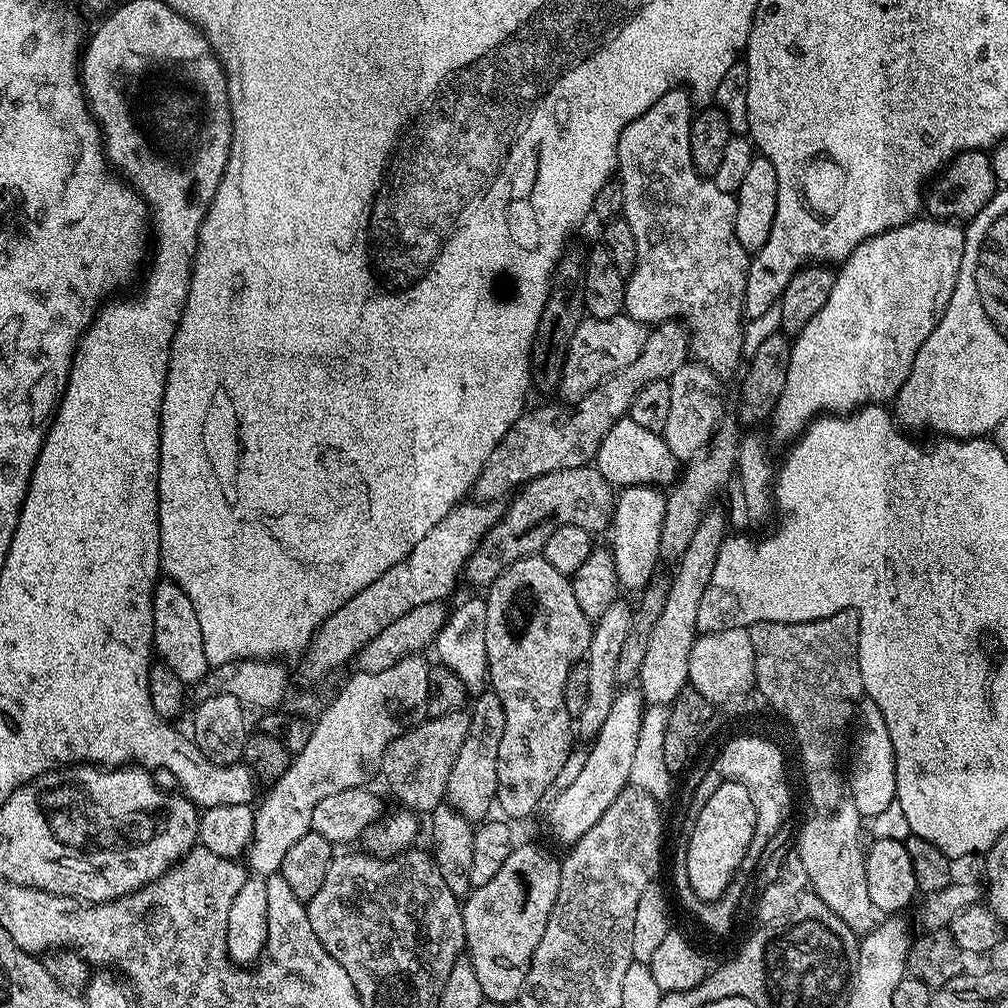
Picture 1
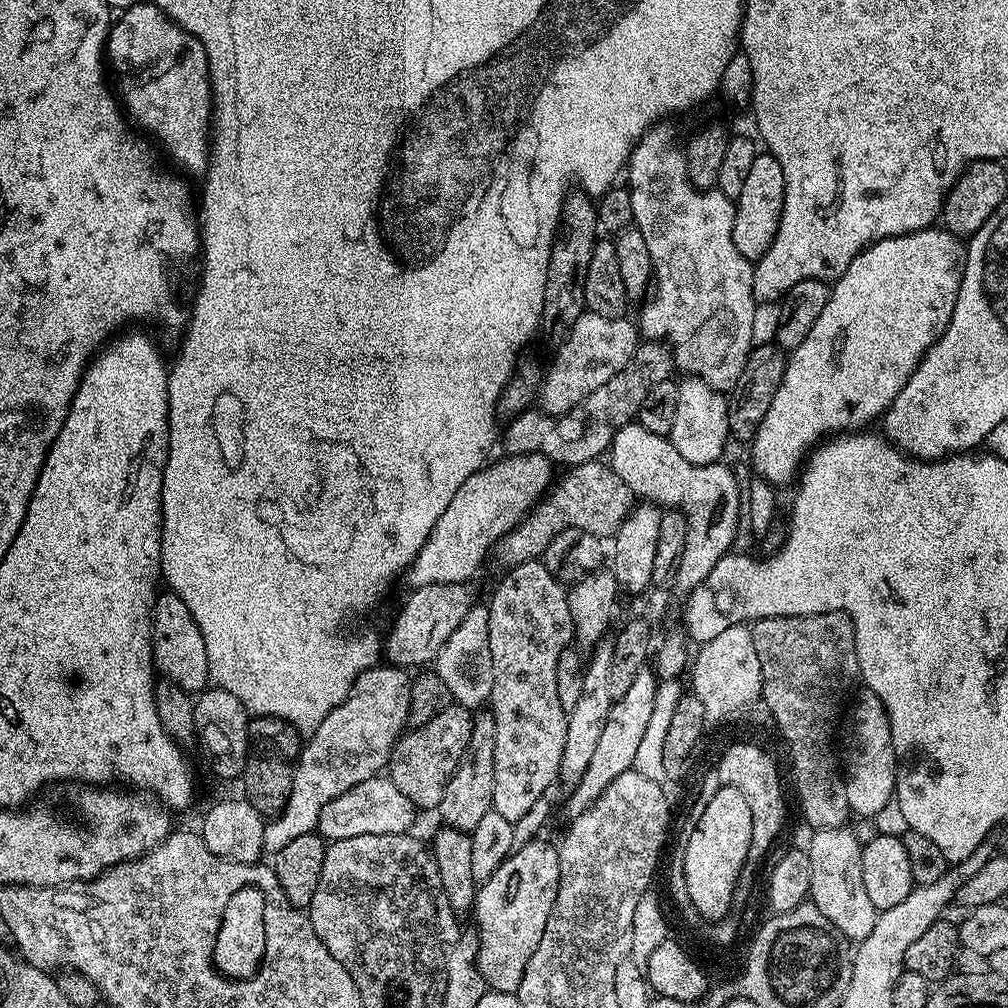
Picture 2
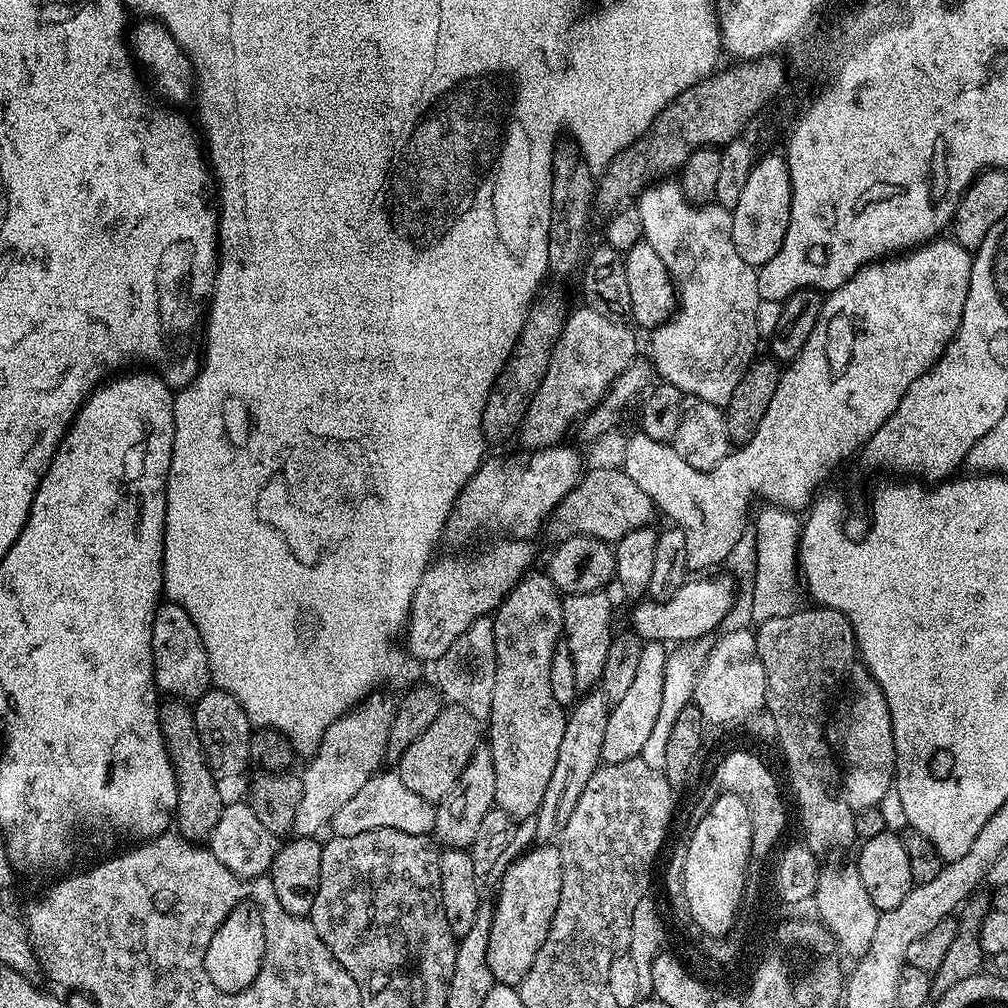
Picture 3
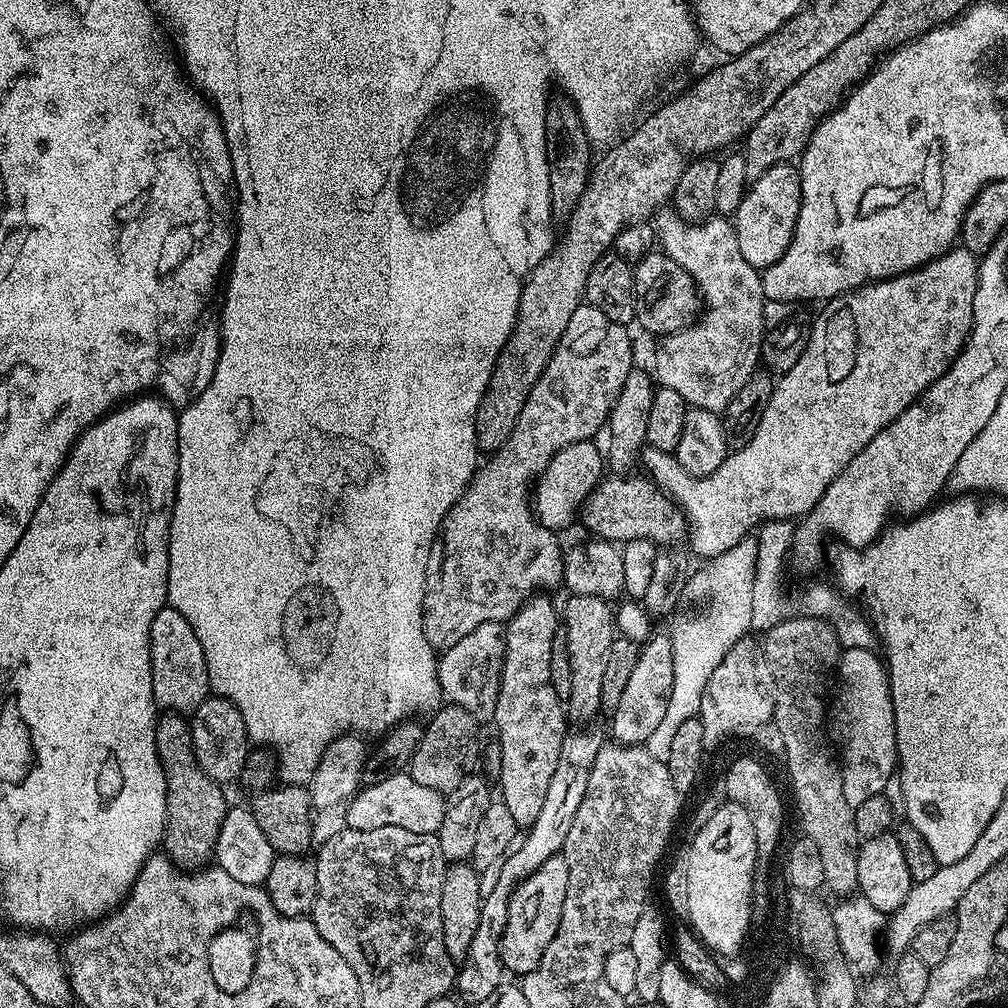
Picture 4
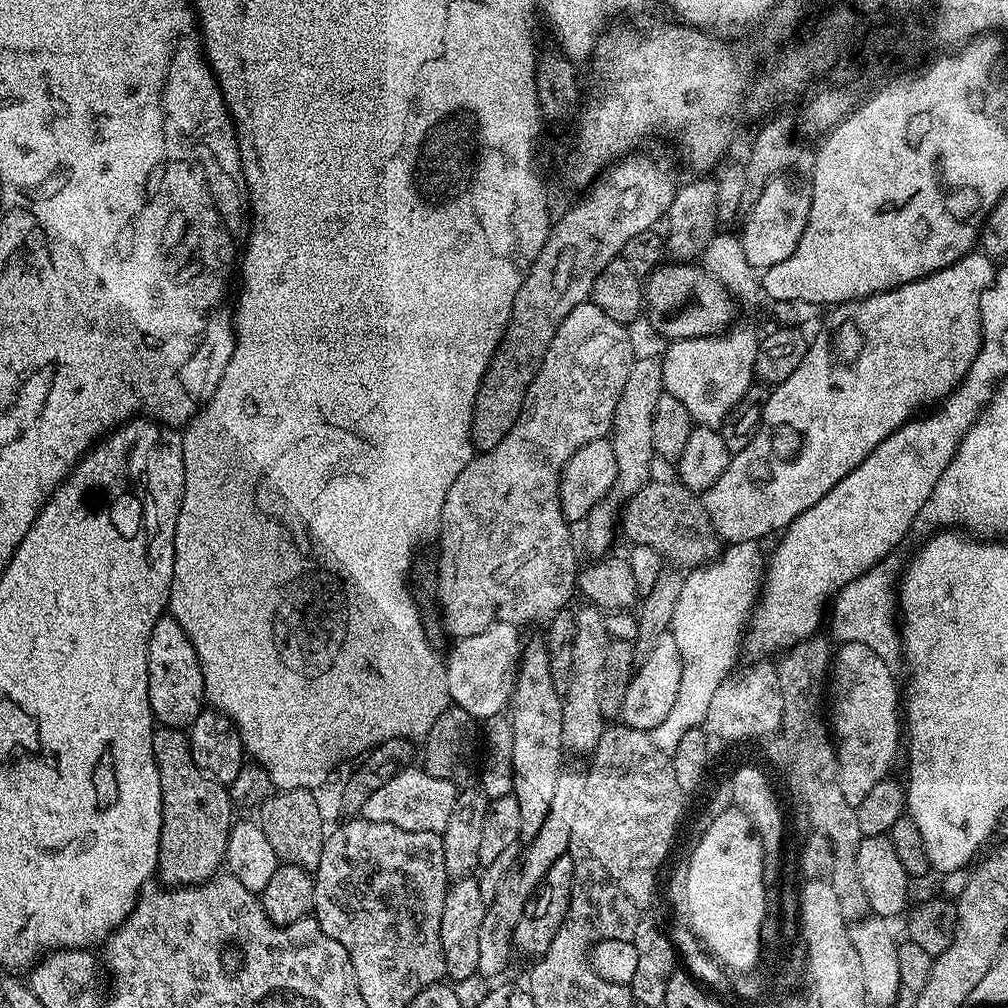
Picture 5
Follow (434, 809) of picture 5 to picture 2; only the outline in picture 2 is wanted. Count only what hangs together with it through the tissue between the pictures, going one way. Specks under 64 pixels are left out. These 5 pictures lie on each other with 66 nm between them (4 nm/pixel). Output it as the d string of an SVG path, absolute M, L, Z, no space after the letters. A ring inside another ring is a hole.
M387 775L371 776L366 782L358 782L346 794L338 794L322 808L322 814L316 823L319 835L325 841L341 840L342 838L358 838L358 834L398 834L408 832L415 822L418 809L416 805L394 786Z

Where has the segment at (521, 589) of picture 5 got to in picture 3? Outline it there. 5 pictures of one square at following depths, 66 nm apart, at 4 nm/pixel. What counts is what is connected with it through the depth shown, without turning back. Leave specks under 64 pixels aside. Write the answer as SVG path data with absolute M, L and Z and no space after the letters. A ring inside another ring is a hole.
M586 306L567 313L564 328L552 351L550 366L546 366L546 378L542 378L520 425L518 440L528 450L559 445L563 441L560 439L571 428L573 431L574 425L600 403L614 378L618 378L637 355L636 336L628 326L624 322L602 318L602 314ZM500 538L497 544L481 550L469 560L444 560L433 563L419 577L418 590L414 590L412 609L408 611L406 625L406 652L416 660L435 662L454 646L454 642L474 621L492 616L510 590L529 571L532 548L524 540Z

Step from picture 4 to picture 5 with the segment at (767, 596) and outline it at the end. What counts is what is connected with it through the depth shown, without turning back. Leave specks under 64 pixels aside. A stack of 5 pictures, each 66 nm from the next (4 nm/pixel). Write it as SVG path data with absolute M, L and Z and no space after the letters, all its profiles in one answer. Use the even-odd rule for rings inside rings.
M889 558L854 582L850 582L841 592L835 593L830 604L832 632L840 644L862 642L878 654L881 662L896 666L902 660L902 632L898 627L898 568L895 559Z

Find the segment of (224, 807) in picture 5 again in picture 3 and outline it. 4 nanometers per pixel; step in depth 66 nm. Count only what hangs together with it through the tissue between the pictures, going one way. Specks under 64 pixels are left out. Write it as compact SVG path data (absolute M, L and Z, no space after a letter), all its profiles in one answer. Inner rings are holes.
M165 699L160 704L158 722L178 782L178 802L174 813L175 827L185 840L204 842L211 837L214 826L218 824L225 801L220 800L220 788L216 785L217 777L208 765L208 759L202 750L202 738L198 738L198 726L194 722L192 709L193 705L183 700Z

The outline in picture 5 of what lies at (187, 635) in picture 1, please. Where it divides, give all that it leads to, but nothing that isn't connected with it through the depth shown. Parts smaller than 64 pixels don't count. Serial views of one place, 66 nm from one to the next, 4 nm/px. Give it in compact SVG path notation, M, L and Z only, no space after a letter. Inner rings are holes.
M171 614L161 616L158 622L154 622L154 630L150 630L148 647L148 693L153 721L166 728L191 728L194 718L205 711L204 690L200 656L194 654L194 646L190 638L186 638L186 630L178 626Z

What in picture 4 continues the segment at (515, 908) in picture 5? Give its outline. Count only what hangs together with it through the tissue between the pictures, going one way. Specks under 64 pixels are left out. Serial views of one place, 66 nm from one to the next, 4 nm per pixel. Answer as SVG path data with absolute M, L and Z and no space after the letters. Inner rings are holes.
M596 726L576 730L580 732L572 730L565 735L562 750L558 750L558 766L550 778L546 799L537 820L534 821L534 826L527 829L527 836L518 854L506 858L494 891L481 902L478 930L471 939L469 952L459 965L454 985L455 991L457 993L460 991L459 999L461 1001L464 999L468 1006L475 1006L478 1002L482 1002L482 998L490 998L490 994L494 994L494 990L502 983L503 976L500 975L505 975L506 969L504 963L500 961L500 943L502 934L506 932L506 918L510 918L510 898L514 890L521 880L530 878L530 874L534 874L534 870L538 870L538 866L542 866L546 858L561 855L566 834L573 825L578 806L581 805L583 794L586 793L586 784L589 781L590 770L594 766L594 758L598 758L598 750L606 743L606 736L592 727Z

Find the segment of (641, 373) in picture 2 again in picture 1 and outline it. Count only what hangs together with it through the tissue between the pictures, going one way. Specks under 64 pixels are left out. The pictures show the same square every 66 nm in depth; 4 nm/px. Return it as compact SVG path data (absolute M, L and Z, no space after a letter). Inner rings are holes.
M663 320L649 331L646 338L646 346L642 346L642 354L630 366L622 366L622 370L615 372L613 376L608 376L590 394L571 402L560 404L548 404L545 408L525 410L521 416L516 417L514 426L494 446L494 454L490 454L488 465L480 471L479 478L474 485L474 496L480 502L494 502L506 492L511 493L516 487L526 484L535 476L550 474L554 470L563 468L582 468L591 465L596 458L598 446L602 446L602 438L614 426L614 422L625 419L629 415L632 407L632 400L650 382L668 380L678 370L678 366L689 363L690 360L690 329L687 324L678 320Z

